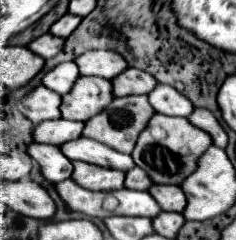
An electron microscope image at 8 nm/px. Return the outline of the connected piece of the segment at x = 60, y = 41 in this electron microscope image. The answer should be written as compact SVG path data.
M44 34L40 38L36 38L34 42L28 44L28 48L32 52L36 52L38 56L42 58L54 58L58 52L62 52L64 48L64 38L58 38L58 36L52 36L52 34Z

